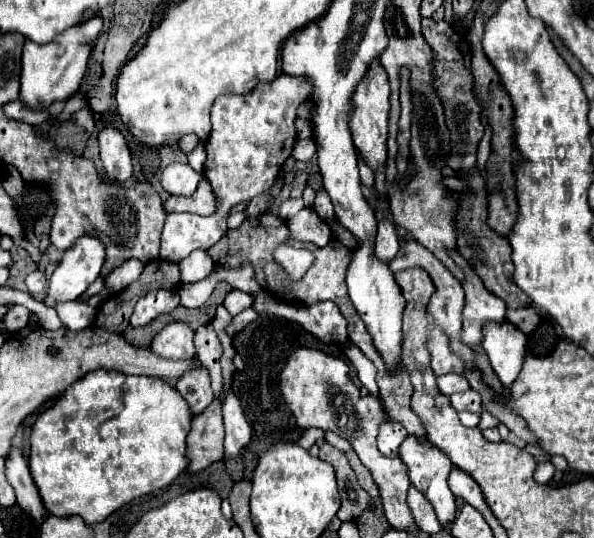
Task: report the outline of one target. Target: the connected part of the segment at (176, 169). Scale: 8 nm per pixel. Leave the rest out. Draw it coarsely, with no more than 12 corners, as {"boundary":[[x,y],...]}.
{"boundary":[[183,163],[161,173],[169,195],[193,195],[203,173]]}

